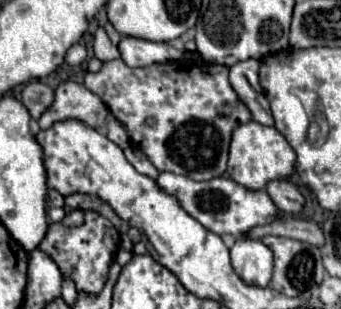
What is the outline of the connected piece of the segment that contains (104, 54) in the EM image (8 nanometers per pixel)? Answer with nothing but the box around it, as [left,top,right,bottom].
[93,28,121,62]

